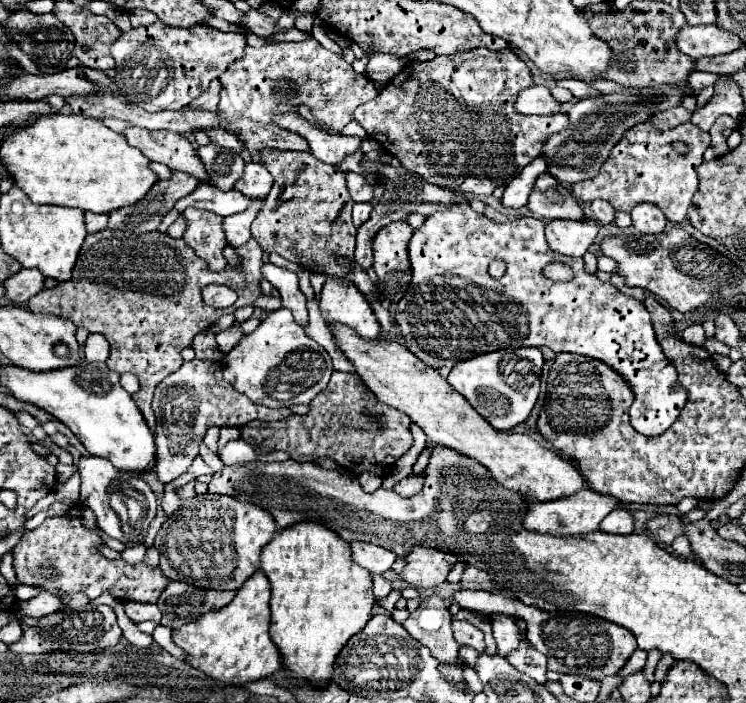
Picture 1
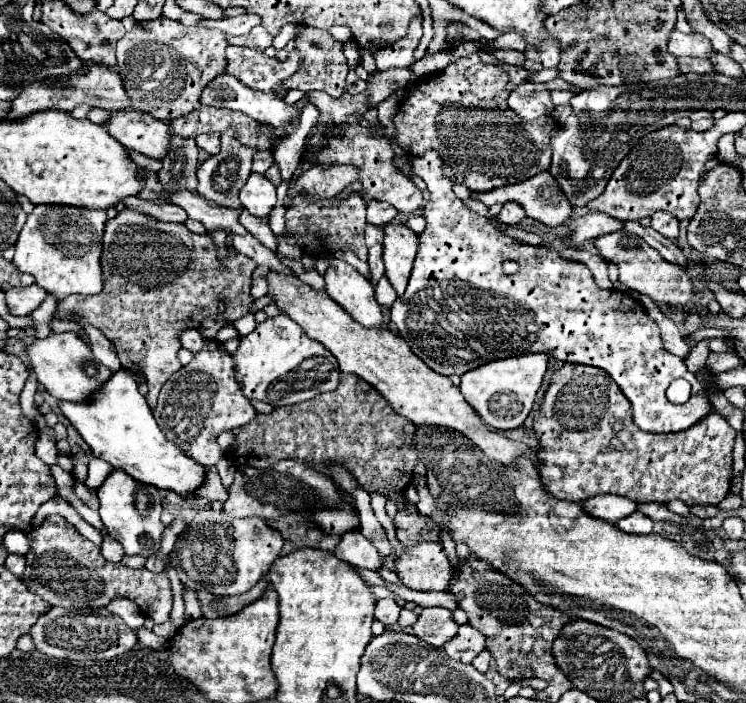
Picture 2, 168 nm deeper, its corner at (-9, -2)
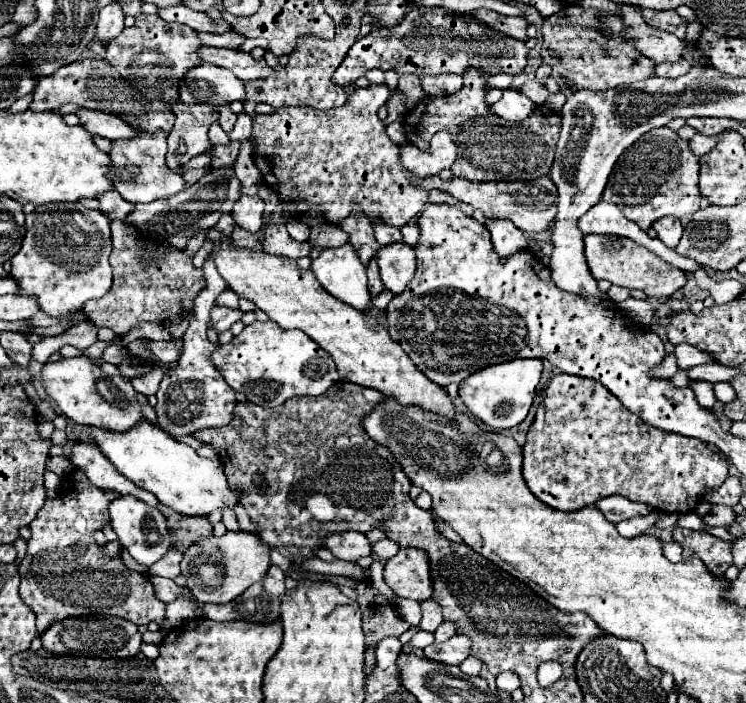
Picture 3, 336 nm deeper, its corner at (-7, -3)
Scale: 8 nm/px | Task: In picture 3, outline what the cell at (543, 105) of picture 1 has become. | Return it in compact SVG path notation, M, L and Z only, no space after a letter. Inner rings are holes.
M513 89L503 91L503 97L491 105L491 111L497 117L503 117L507 121L521 121L521 119L529 117L533 109L535 109L535 103L531 103L525 95L521 95L519 91L513 91Z

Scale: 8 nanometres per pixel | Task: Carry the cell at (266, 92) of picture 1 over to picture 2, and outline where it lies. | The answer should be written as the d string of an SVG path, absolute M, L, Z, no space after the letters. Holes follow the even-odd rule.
M229 46L225 54L227 72L259 92L275 92L285 96L285 80L301 68L301 54L297 50L291 50L283 62L241 46Z

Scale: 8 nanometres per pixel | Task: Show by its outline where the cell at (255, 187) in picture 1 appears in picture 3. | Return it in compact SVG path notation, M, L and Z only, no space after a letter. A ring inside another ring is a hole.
M241 195L239 201L233 205L231 215L233 215L235 223L241 229L245 229L249 233L257 233L261 229L261 225L263 225L263 217L261 217L263 207L265 207L265 203L257 195L255 197Z

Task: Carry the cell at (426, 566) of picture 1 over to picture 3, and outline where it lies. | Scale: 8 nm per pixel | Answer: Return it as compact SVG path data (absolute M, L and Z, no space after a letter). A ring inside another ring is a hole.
M399 549L395 557L385 561L383 579L397 597L427 601L433 593L429 557L421 549Z

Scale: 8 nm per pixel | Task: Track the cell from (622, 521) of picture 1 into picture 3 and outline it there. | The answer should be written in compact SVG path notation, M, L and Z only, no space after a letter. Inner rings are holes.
M653 511L647 517L635 517L635 519L621 521L621 523L617 523L617 531L621 537L635 537L635 535L647 533L653 527L653 523L659 519L659 515L661 515L659 511Z

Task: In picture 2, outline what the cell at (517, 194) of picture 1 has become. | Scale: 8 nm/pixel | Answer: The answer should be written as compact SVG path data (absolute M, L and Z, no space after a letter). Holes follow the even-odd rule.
M509 202L509 204L503 206L503 210L499 212L497 218L499 218L499 222L503 222L503 224L515 226L515 224L519 224L519 222L525 218L525 210L523 210L519 204Z

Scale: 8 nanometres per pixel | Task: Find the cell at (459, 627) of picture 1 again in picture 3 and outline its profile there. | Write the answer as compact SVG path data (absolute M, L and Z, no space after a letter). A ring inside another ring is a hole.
M453 635L445 643L433 643L425 649L425 657L429 661L445 663L445 665L461 665L469 657L471 641L467 635Z

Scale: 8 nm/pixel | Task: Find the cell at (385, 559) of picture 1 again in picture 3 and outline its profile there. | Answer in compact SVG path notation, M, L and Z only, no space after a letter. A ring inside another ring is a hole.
M357 531L331 533L323 539L323 547L327 547L337 559L343 561L357 561L359 557L371 555L371 545L367 537Z

